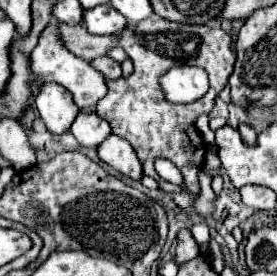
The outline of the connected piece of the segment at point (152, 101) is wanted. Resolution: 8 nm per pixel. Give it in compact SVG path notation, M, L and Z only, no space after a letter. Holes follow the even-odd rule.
M146 18L136 26L126 26L122 30L120 46L134 62L134 74L117 80L107 80L108 92L98 102L96 112L112 126L112 134L126 138L132 144L144 166L144 174L156 178L162 190L198 194L198 172L204 164L208 146L204 144L204 138L196 128L196 118L202 114L210 114L216 96L228 84L228 76L232 74L236 62L230 34L222 30L218 24L178 24L170 20ZM178 62L196 64L208 72L210 90L200 100L190 104L170 104L162 98L158 78ZM156 156L168 158L178 166L178 170L184 176L182 186L160 180L160 176L154 170Z

